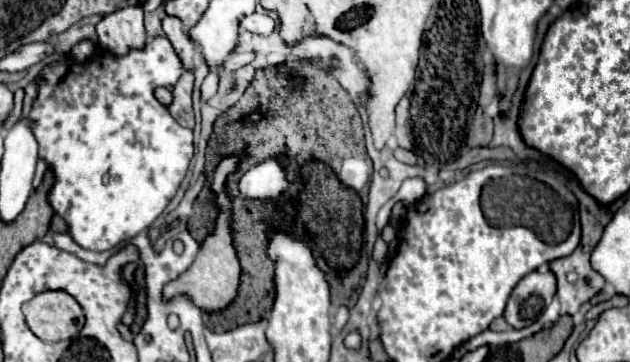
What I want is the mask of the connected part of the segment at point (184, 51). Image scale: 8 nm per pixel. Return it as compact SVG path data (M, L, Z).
M166 16L162 20L162 26L164 26L164 32L166 32L168 40L172 42L176 54L180 56L184 68L194 68L194 48L196 46L194 46L194 42L190 42L188 30L182 26L182 20Z

